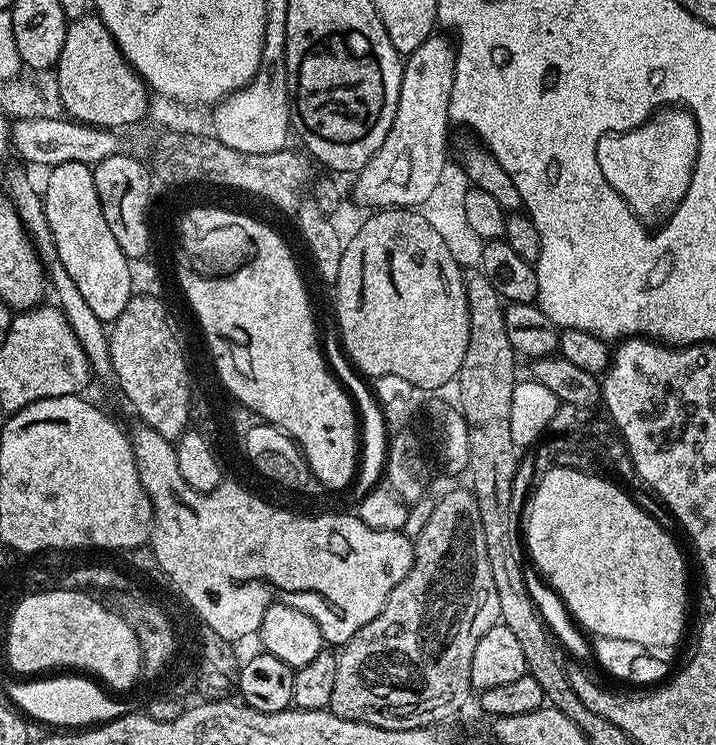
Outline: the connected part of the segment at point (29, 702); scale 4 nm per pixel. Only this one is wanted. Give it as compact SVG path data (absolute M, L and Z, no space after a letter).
M76 674L57 676L60 677L49 681L44 680L48 678L32 678L30 682L16 682L9 686L7 699L29 719L32 717L56 728L85 728L131 713L128 703L114 700L97 681Z

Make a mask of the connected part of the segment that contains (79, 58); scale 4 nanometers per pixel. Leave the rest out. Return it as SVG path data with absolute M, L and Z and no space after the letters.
M89 14L81 20L73 19L69 23L62 54L54 66L55 72L60 100L69 112L65 113L73 121L96 125L97 128L112 128L123 124L136 124L149 115L149 93L145 85L128 67L127 61L116 47L115 40L95 15Z

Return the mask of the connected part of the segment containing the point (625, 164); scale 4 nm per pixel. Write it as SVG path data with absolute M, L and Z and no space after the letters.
M668 110L664 114L661 120L653 119L628 132L603 136L596 147L598 166L606 182L642 218L649 218L664 204L677 203L684 197L699 152L700 135L695 121L688 120L682 110Z

